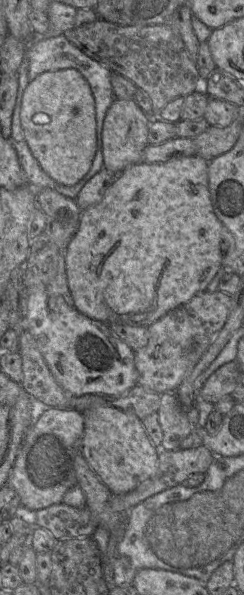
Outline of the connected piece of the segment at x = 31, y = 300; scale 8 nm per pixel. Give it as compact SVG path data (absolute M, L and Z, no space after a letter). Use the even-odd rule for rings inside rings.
M36 288L28 292L24 329L27 329L35 338L39 350L56 381L73 396L119 397L138 382L134 351L112 333L109 325L82 314L73 305L68 304L64 297L50 295L46 288Z

